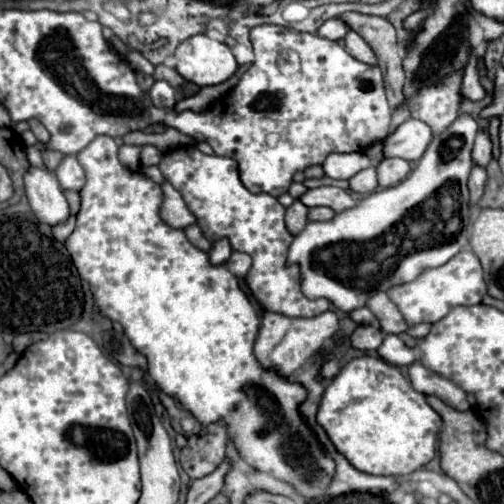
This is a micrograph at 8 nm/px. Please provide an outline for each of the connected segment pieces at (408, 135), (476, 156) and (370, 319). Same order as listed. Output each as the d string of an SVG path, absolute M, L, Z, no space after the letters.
M407 119L397 127L393 135L385 139L385 157L401 157L407 161L419 161L423 151L433 139L431 127L419 119Z
M480 130L473 146L473 161L477 165L483 165L485 167L491 161L491 149L493 149L491 137L489 137L488 133Z
M366 306L352 311L350 317L356 323L369 323L376 328L380 327L379 321Z

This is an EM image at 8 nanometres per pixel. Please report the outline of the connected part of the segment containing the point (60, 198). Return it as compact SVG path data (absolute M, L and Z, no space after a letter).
M31 167L25 173L25 193L35 217L47 225L59 225L69 219L69 203L51 171Z

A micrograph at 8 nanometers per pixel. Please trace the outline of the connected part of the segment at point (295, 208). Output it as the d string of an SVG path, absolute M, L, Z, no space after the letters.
M299 199L287 209L285 223L287 223L287 229L291 235L297 235L307 225L307 211L309 211L309 207L303 205Z

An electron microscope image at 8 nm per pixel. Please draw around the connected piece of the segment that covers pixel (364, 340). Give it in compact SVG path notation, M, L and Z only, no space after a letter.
M371 325L367 327L357 327L355 333L351 335L351 343L355 349L361 351L375 351L383 343L383 333L379 329L373 329Z

